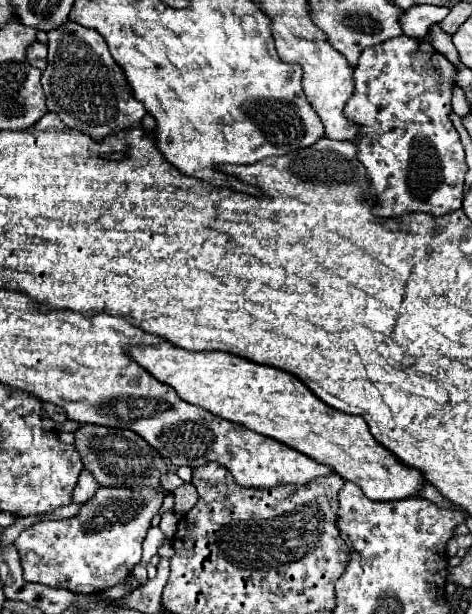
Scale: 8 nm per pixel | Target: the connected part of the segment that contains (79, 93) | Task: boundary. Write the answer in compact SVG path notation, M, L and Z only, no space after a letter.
M65 20L59 28L47 32L47 38L49 56L41 84L47 98L47 110L55 112L67 128L75 128L95 142L103 142L107 134L131 128L143 120L147 112L143 104L133 98L129 84L121 76L121 70L99 32Z

